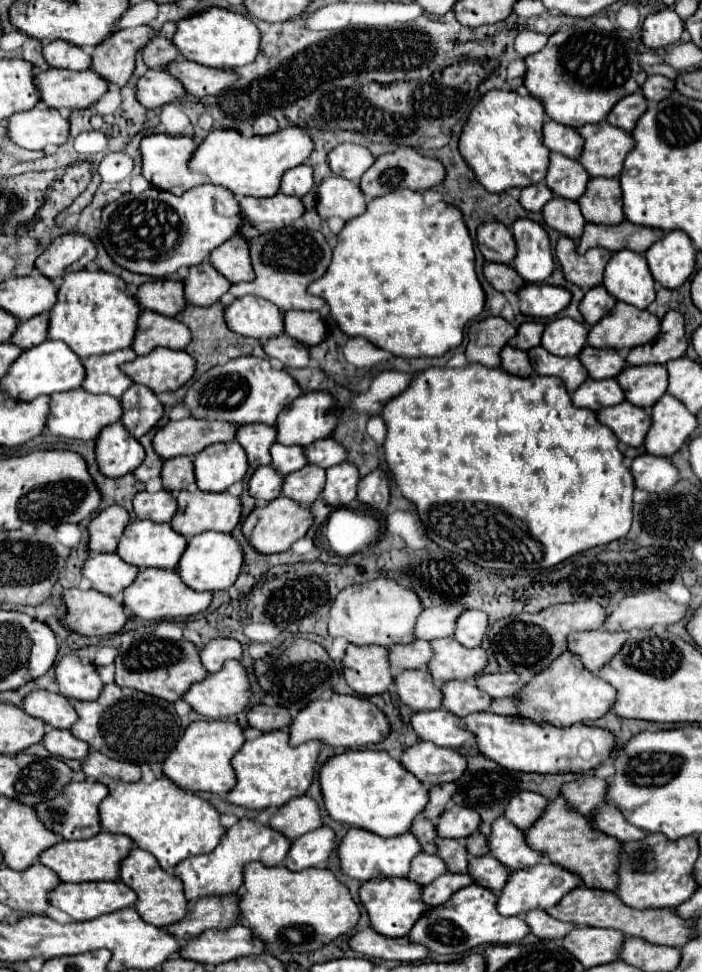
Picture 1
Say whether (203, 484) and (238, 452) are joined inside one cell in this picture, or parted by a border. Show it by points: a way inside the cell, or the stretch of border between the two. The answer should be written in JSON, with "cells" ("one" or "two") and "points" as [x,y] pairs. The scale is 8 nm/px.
{"cells":"one","points":[[218,465]]}

